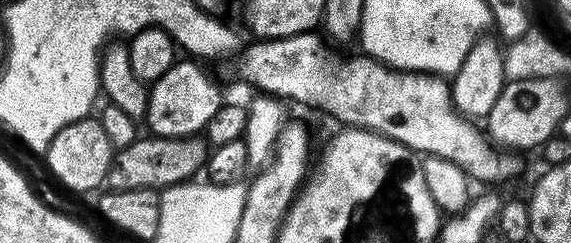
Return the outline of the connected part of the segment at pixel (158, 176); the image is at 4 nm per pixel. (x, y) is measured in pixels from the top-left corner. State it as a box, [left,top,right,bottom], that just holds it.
[106,134,209,192]

